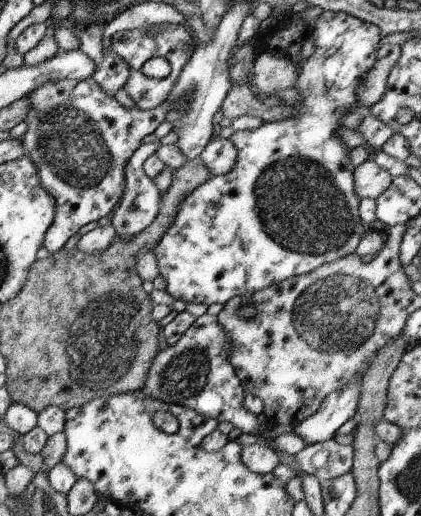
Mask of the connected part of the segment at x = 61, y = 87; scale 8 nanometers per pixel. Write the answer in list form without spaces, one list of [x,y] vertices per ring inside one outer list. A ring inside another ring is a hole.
[[[92,77],[79,81],[64,79],[46,82],[34,88],[26,98],[30,102],[30,108],[23,121],[27,129],[20,142],[23,155],[28,156],[36,168],[40,186],[54,198],[53,221],[46,229],[42,244],[50,254],[54,254],[62,249],[74,232],[78,232],[78,228],[107,216],[118,204],[124,190],[126,162],[134,150],[142,144],[142,138],[153,133],[158,124],[164,121],[168,104],[162,103],[152,110],[122,107],[114,97],[106,96]]]

